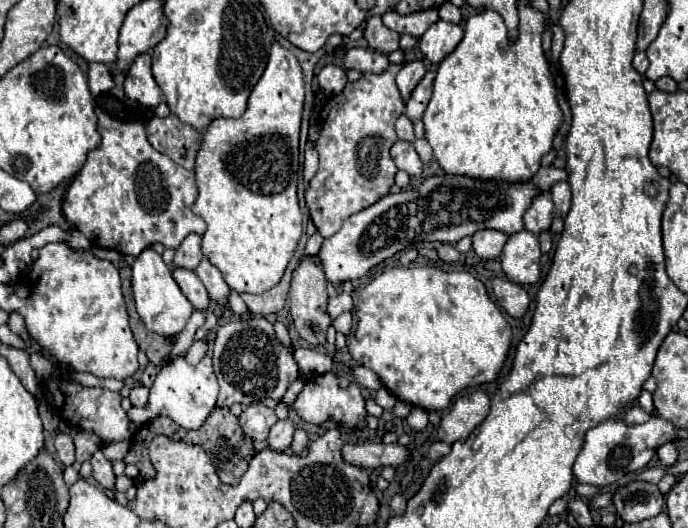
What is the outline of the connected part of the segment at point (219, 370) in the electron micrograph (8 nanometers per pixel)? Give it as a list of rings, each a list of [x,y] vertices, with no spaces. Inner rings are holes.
[[[249,317],[221,325],[213,343],[213,367],[221,385],[217,399],[219,407],[231,407],[233,403],[261,403],[267,397],[281,399],[291,381],[303,375],[295,363],[293,349],[277,339],[273,325],[265,317]]]

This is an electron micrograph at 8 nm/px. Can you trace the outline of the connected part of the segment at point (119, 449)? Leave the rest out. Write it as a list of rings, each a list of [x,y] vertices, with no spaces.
[[[119,441],[119,443],[111,443],[107,447],[103,447],[103,453],[109,461],[121,461],[129,451],[129,441]]]

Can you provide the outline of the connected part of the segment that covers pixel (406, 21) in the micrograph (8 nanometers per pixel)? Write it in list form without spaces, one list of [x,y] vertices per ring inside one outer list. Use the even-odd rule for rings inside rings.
[[[437,9],[417,11],[417,13],[411,13],[411,15],[399,15],[397,11],[385,11],[381,15],[381,19],[389,29],[393,29],[401,35],[409,33],[413,37],[421,37],[425,33],[425,29],[439,19],[439,15],[437,15]]]

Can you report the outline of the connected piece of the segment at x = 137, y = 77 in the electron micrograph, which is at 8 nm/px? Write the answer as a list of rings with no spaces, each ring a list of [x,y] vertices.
[[[139,55],[125,77],[125,93],[129,99],[141,103],[143,107],[155,109],[161,103],[161,89],[157,87],[151,73],[151,55]]]

